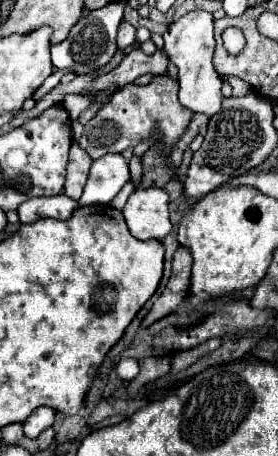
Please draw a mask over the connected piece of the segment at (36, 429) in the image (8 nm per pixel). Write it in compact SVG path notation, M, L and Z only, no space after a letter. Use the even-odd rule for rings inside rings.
M47 406L35 408L35 412L31 412L31 416L23 422L25 436L27 438L37 438L45 428L49 428L53 424L53 418L55 418L53 408L47 408Z

